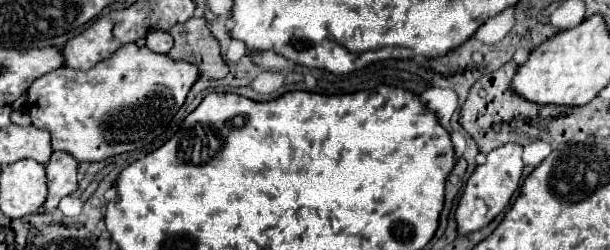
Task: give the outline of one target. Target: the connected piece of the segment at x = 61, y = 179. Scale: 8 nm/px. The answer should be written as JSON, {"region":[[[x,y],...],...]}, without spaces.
{"region":[[[54,151],[50,163],[46,165],[48,173],[48,201],[44,203],[46,211],[54,211],[62,197],[72,195],[78,189],[78,161],[66,151]]]}

